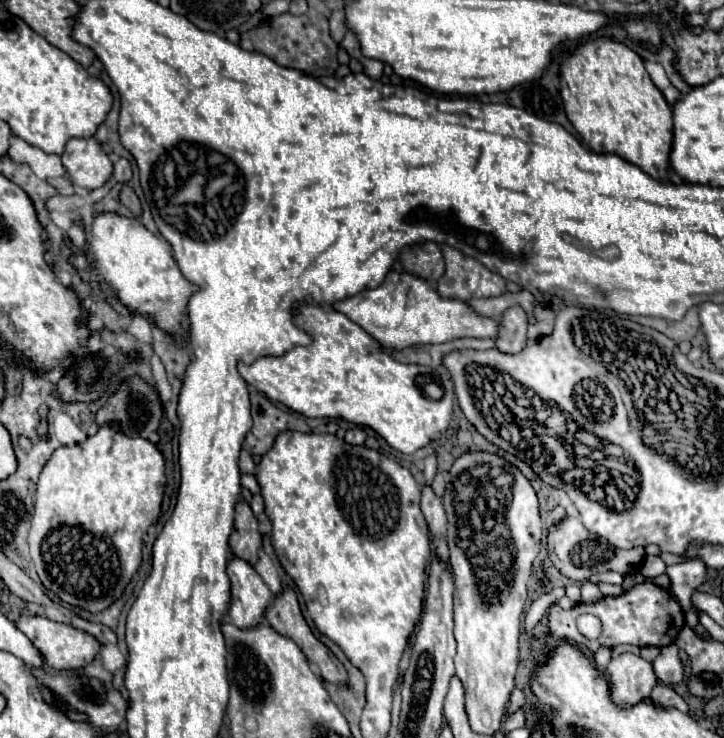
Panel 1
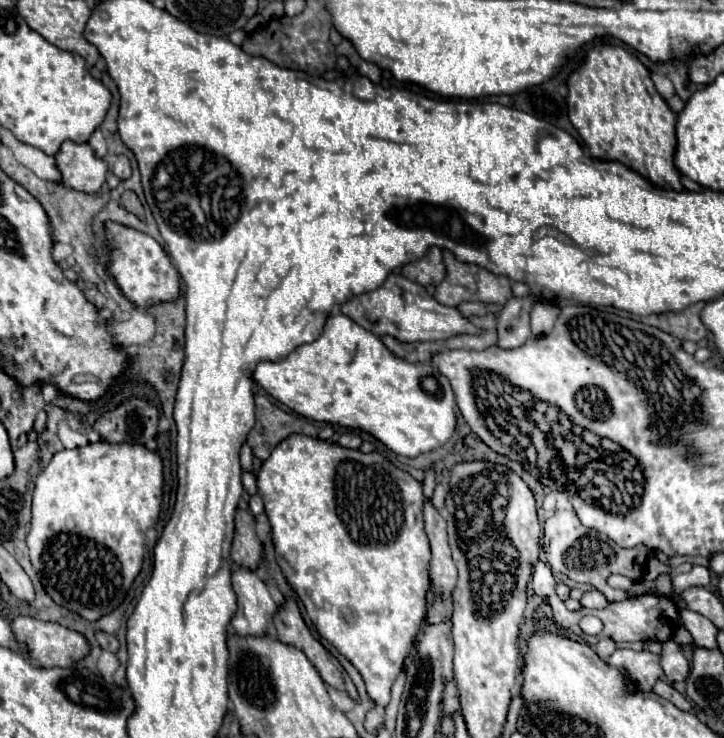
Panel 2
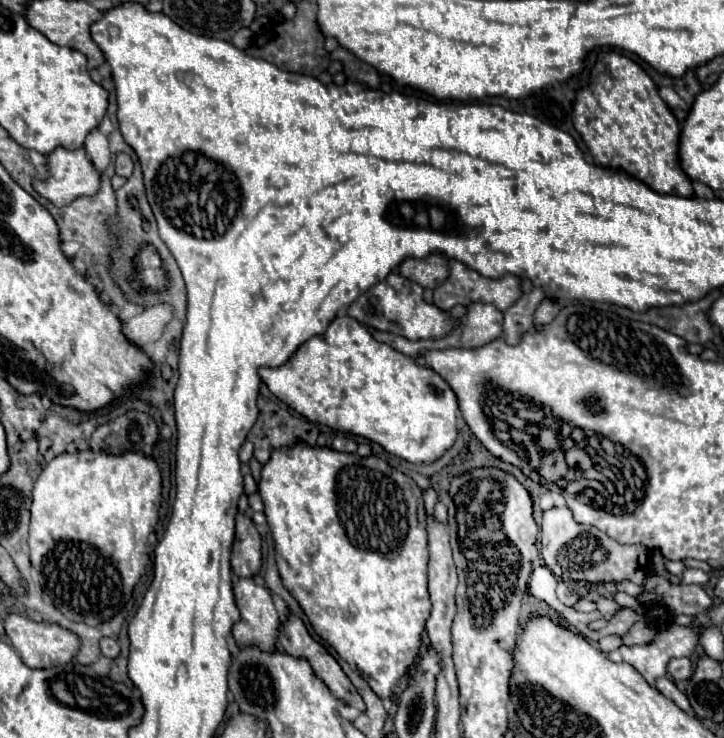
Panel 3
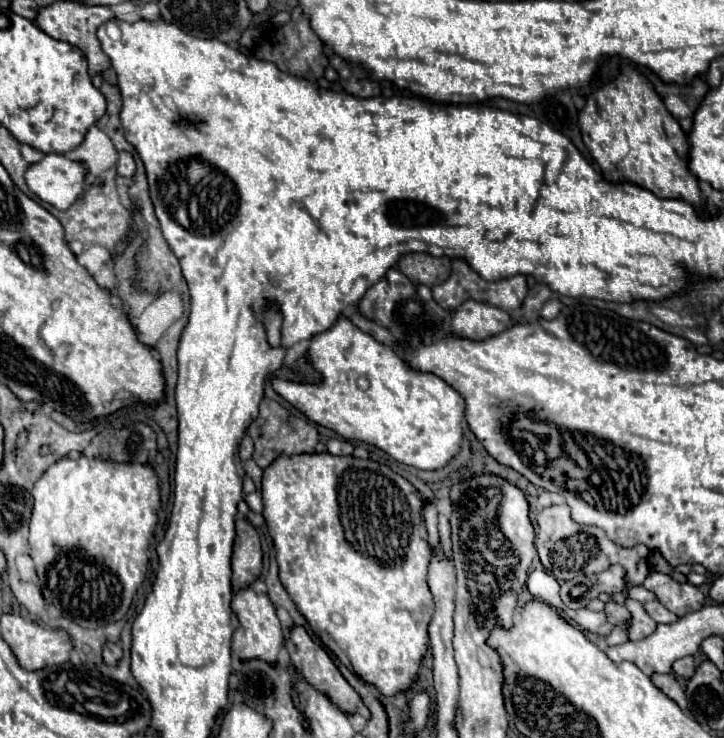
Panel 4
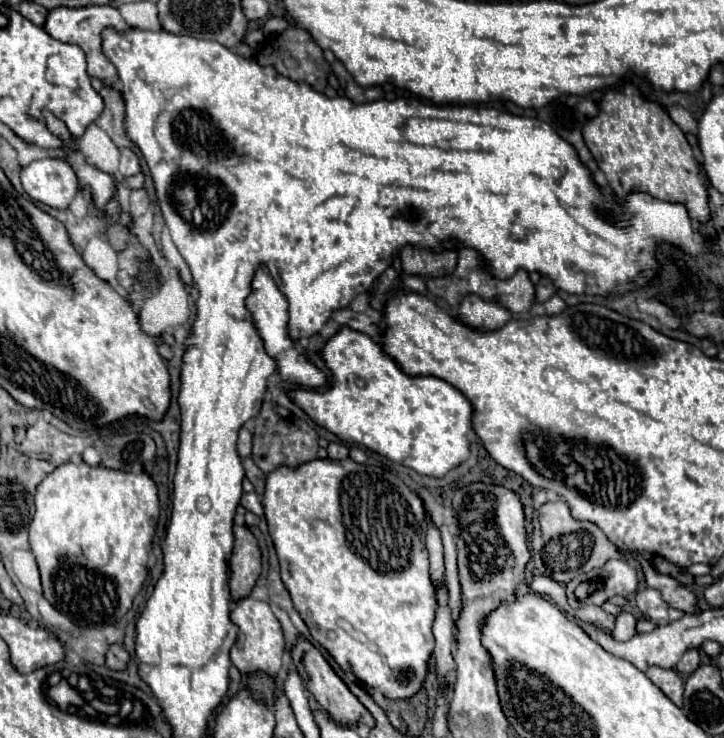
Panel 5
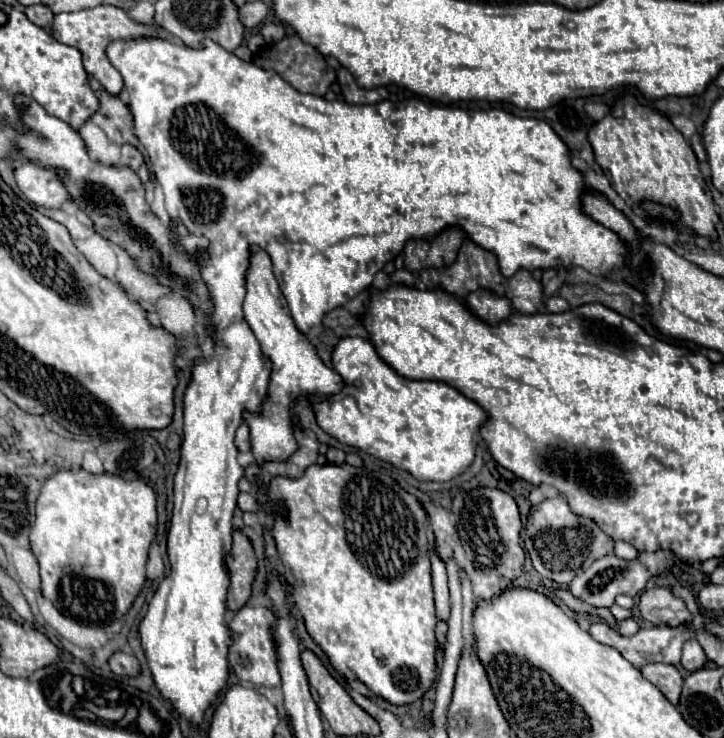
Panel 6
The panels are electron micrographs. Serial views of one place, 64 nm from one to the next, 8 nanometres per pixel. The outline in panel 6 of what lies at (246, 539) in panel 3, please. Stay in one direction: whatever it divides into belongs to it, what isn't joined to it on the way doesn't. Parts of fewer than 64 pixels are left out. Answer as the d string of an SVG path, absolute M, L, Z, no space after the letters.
M234 530L232 538L234 544L230 556L226 558L226 566L230 572L230 590L226 606L228 610L238 610L248 602L252 594L252 582L258 572L258 558L254 554L252 542L246 534L242 534L242 530Z

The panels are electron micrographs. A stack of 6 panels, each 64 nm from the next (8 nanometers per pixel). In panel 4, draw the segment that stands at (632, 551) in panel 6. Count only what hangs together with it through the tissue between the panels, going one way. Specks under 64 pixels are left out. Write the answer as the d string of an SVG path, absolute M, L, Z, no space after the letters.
M651 571L642 586L654 592L660 604L666 606L670 612L674 612L678 618L690 612L696 612L698 608L704 606L704 600L706 600L700 588L696 588L694 584L674 582L670 576L660 572Z

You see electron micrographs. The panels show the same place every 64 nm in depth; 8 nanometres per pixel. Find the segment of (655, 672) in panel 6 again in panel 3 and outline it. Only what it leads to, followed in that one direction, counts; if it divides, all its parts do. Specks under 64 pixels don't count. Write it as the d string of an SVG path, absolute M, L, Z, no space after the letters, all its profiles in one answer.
M658 678L656 680L656 686L654 686L658 692L662 692L666 698L670 698L680 710L684 712L690 712L690 702L686 700L686 696L676 688L676 684L670 680L670 678Z

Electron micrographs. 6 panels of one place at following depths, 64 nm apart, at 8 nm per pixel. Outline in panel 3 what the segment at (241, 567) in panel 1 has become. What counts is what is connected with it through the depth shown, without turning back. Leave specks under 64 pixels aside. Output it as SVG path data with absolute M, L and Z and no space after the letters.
M238 578L234 582L234 598L240 608L240 620L232 626L234 640L238 644L274 650L280 618L268 588L256 586L254 578Z

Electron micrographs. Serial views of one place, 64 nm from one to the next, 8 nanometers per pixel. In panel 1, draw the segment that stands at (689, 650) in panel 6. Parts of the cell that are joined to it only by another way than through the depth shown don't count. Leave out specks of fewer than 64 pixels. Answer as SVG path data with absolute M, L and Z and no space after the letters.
M670 644L670 646L662 648L660 656L654 660L654 674L666 686L674 686L682 680L684 666L682 666L682 660L678 656L676 644Z

